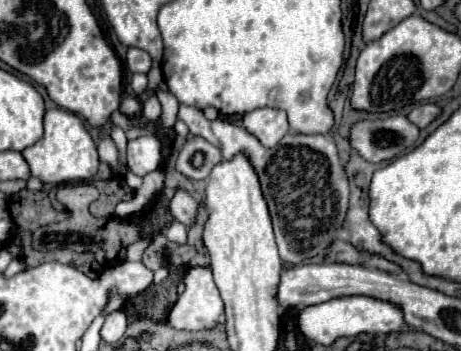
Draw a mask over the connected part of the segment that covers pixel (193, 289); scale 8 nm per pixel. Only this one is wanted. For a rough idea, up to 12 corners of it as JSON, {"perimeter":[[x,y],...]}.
{"perimeter":[[189,267],[165,325],[211,329],[223,301],[209,267]]}

